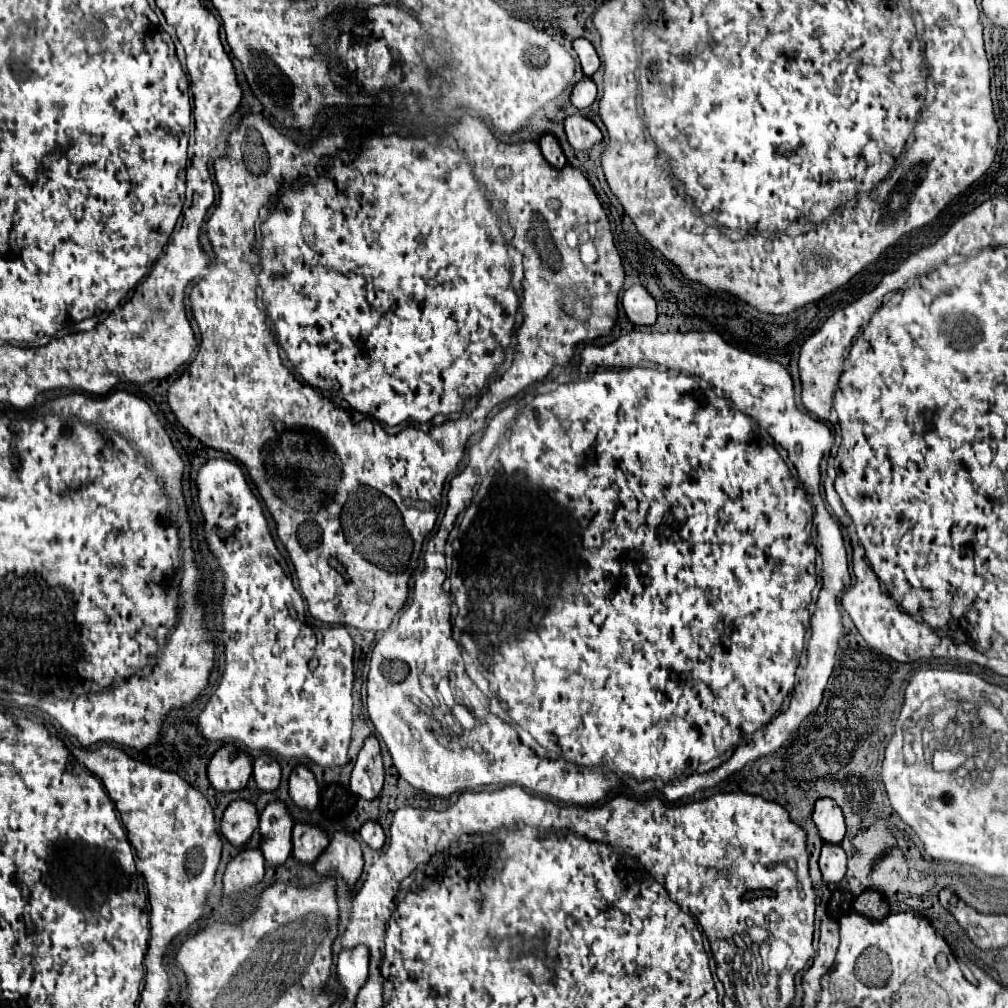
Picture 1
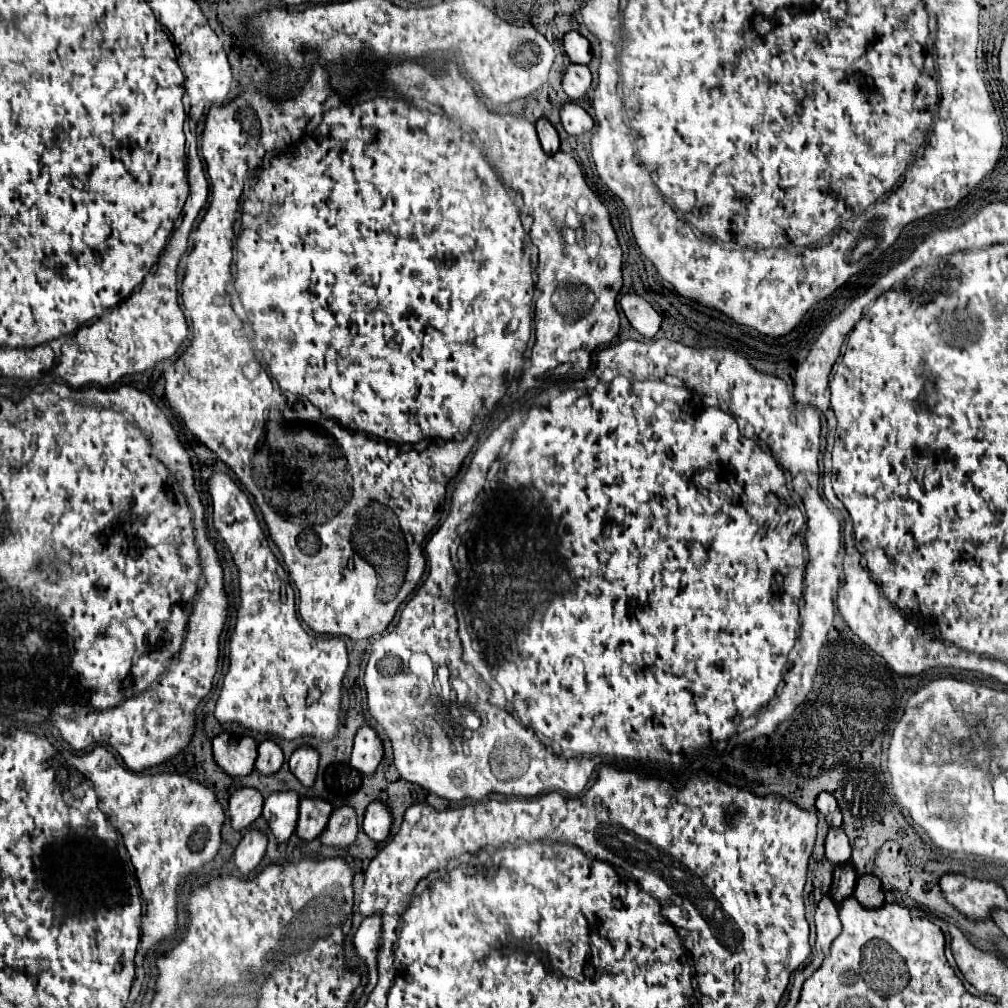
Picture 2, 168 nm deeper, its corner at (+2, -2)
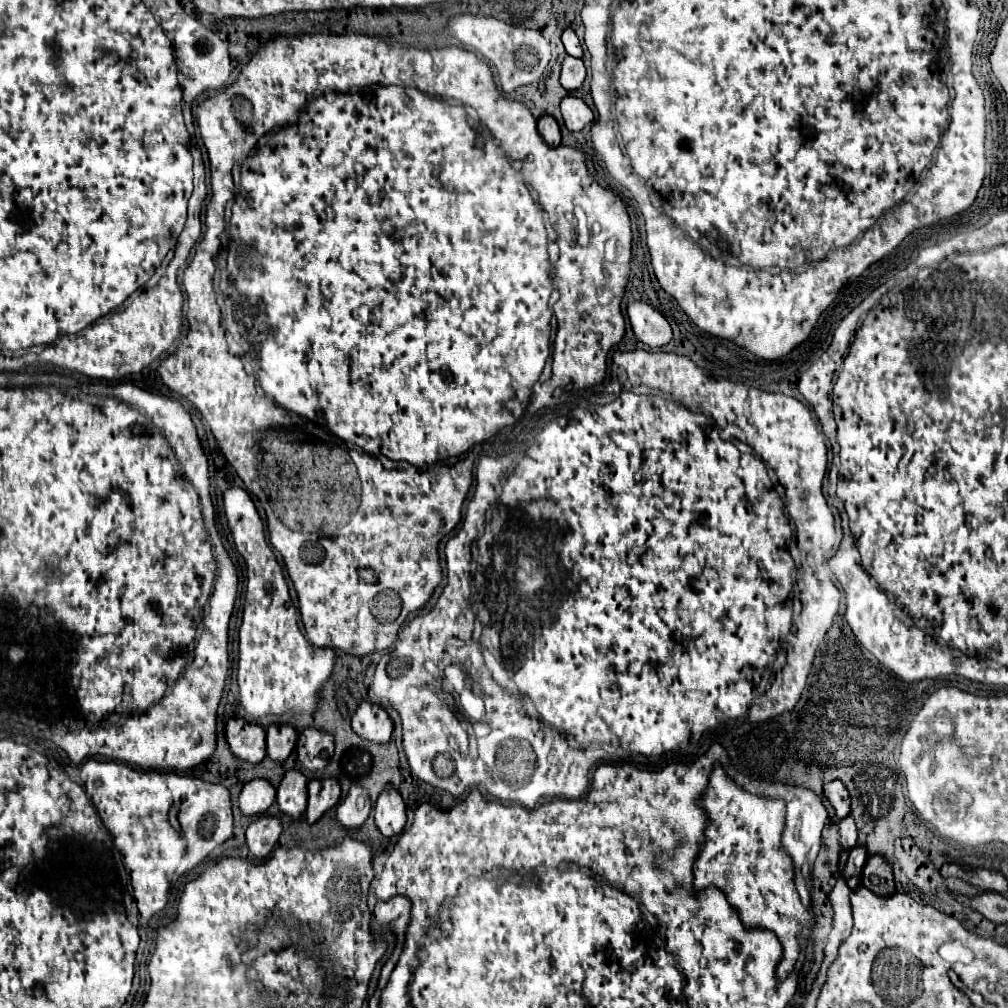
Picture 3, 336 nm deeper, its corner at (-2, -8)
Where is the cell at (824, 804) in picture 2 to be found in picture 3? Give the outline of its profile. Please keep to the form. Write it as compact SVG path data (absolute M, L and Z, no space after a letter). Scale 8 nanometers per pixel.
M832 781L828 785L824 785L824 797L830 801L830 805L836 811L838 819L844 819L850 813L850 799L848 799L848 791L844 785L840 785L840 781Z

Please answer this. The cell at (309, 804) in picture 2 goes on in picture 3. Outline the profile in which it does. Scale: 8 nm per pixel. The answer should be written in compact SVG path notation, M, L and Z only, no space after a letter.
M310 781L308 783L308 809L306 809L306 821L312 825L316 823L326 811L338 805L340 799L340 787L328 781Z

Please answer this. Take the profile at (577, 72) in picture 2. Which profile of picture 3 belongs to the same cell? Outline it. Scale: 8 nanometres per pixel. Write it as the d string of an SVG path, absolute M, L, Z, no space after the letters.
M566 55L564 63L562 63L562 75L560 75L560 83L566 91L574 93L582 87L586 79L586 69L584 69L584 63L582 59L576 59L576 57L570 57Z

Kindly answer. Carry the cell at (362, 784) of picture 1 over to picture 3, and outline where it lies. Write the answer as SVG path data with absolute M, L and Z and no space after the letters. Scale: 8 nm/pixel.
M364 701L352 717L352 729L366 741L386 745L392 737L392 719L382 707Z

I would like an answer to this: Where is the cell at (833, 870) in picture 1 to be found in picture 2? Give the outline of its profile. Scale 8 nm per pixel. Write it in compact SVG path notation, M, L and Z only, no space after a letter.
M830 829L826 839L826 859L834 865L844 863L850 859L850 841L844 833L844 829Z

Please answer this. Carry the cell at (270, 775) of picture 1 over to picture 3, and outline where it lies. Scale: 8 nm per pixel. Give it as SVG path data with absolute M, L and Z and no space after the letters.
M270 725L266 731L266 751L274 763L284 763L296 745L296 731L292 727Z

